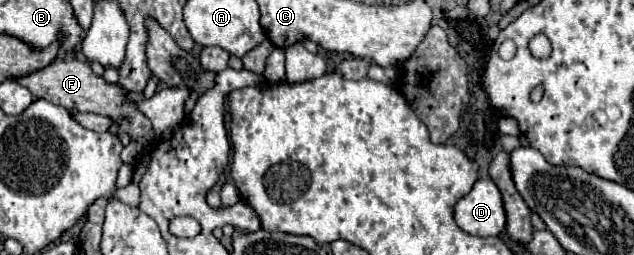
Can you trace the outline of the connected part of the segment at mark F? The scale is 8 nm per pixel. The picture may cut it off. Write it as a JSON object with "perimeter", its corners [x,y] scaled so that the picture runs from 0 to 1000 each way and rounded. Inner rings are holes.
{"perimeter":[[[91,227],[69,275],[60,275],[54,290],[44,290],[38,306],[28,306],[32,329],[38,329],[54,384],[69,384],[85,408],[101,416],[104,431],[117,439],[148,439],[158,455],[170,455],[186,486],[192,518],[199,518],[211,557],[233,565],[240,557],[243,510],[237,471],[215,424],[215,400],[202,392],[202,361],[189,329],[170,329],[161,298],[151,298],[142,275],[142,251],[123,227]]]}

